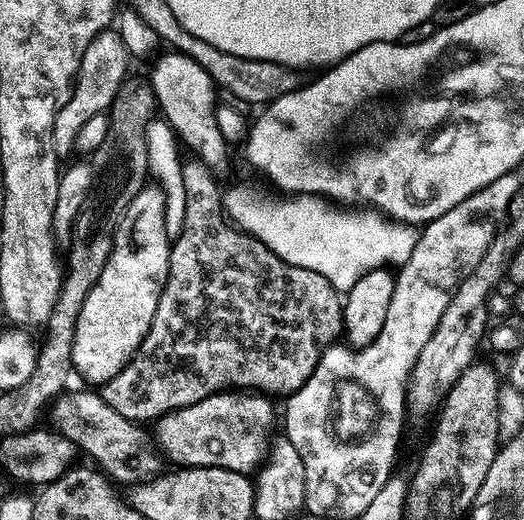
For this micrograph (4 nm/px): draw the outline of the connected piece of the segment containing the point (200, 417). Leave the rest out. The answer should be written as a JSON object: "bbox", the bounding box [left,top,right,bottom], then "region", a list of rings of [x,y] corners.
{"bbox":[153,391,275,473],"region":[[[220,391],[193,405],[160,415],[154,424],[153,439],[158,450],[179,467],[220,467],[251,473],[260,466],[269,445],[267,434],[275,419],[271,403],[262,393]]]}

